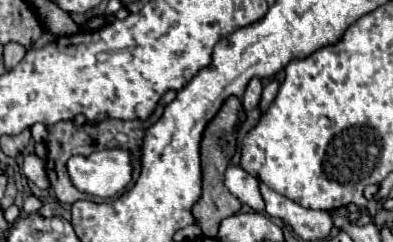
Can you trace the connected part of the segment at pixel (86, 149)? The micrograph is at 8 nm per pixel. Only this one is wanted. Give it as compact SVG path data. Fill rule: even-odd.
M105 120L101 124L89 124L89 126L79 126L77 130L73 130L73 122L57 122L55 126L47 126L47 160L45 160L45 168L47 168L47 176L51 180L51 188L57 196L59 202L67 202L73 204L77 200L89 200L87 194L81 194L79 190L73 190L73 184L69 182L67 170L65 170L65 162L67 158L71 158L73 154L91 154L95 150L103 150L109 146L129 146L131 152L137 154L137 150L141 148L141 138L143 138L143 128L145 122L139 120L129 120L129 122L119 122L119 120Z

